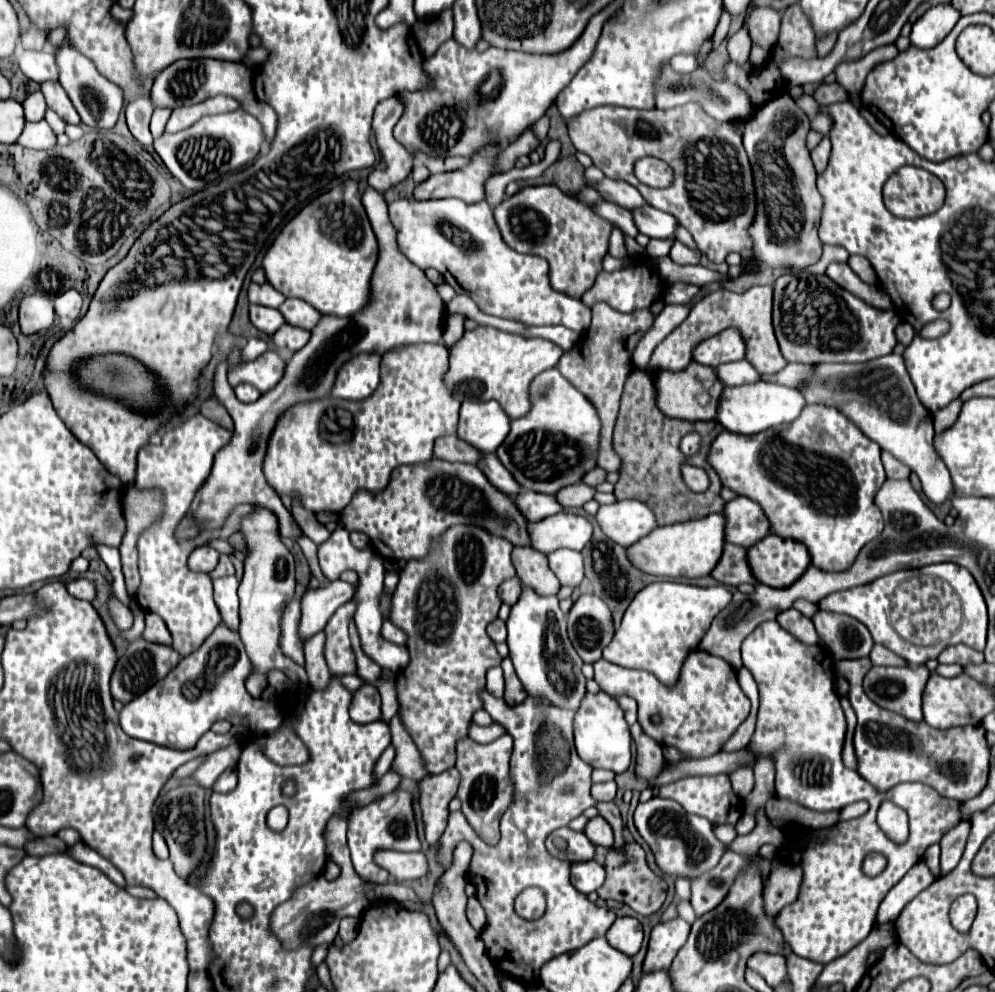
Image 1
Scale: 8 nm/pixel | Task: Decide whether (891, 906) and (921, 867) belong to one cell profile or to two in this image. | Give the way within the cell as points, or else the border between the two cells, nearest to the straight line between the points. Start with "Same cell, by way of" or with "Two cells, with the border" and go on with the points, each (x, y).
Same cell, by way of (904, 886)

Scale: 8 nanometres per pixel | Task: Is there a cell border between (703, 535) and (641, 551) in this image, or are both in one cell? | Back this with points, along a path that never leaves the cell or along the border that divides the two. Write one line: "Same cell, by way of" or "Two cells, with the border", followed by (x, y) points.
Same cell, by way of (674, 550)

